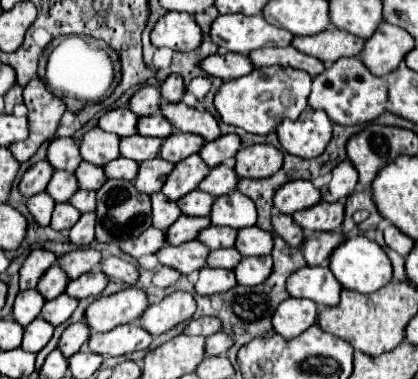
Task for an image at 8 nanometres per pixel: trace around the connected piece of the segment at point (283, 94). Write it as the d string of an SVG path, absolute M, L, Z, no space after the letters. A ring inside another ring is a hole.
M282 66L254 68L246 76L224 82L214 96L214 106L222 122L244 128L246 132L252 132L252 134L268 134L284 118L296 120L300 112L306 110L310 82L312 78L306 72L296 68L282 68Z

